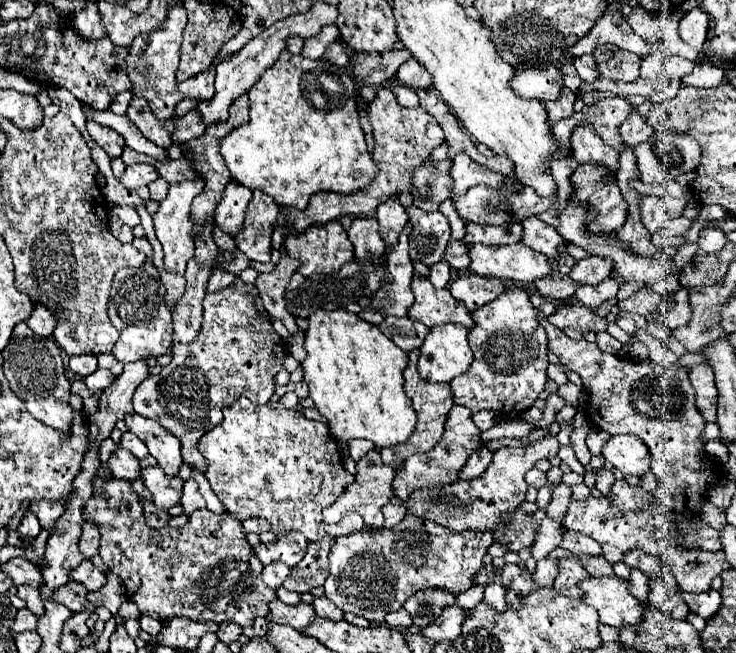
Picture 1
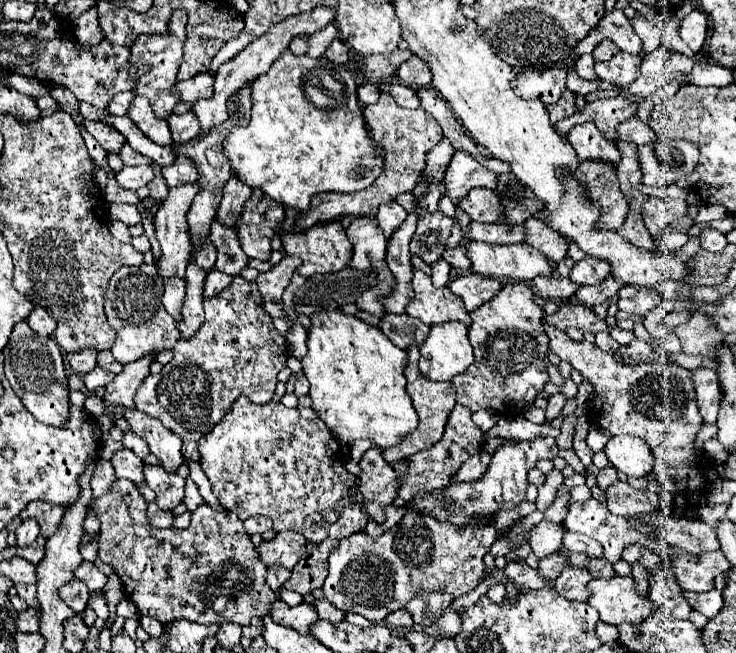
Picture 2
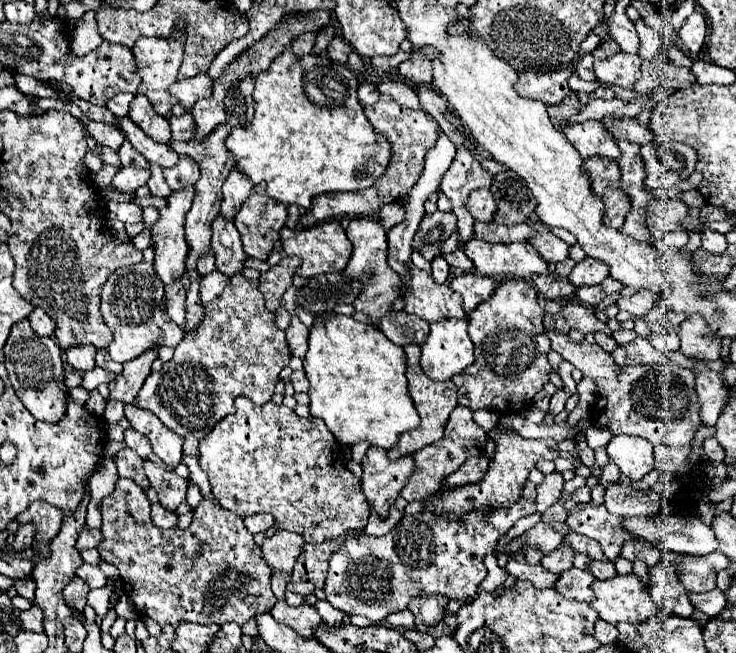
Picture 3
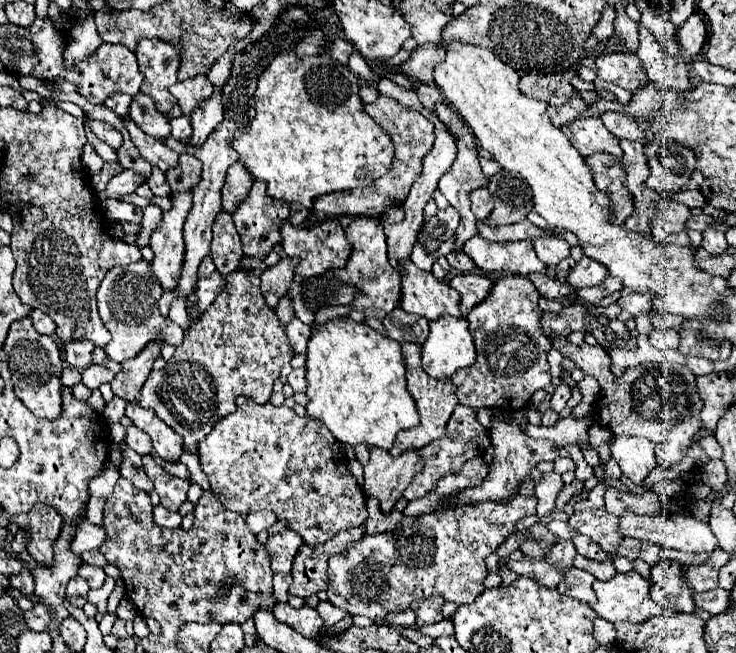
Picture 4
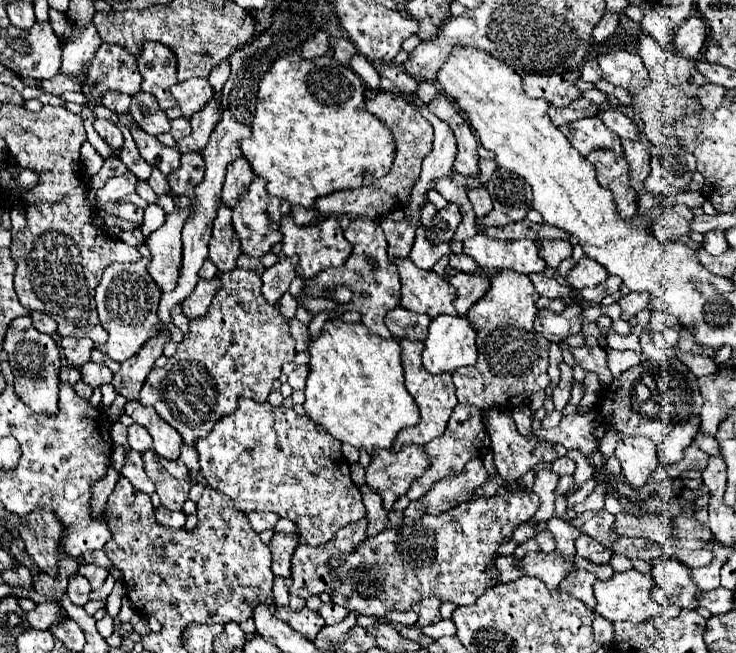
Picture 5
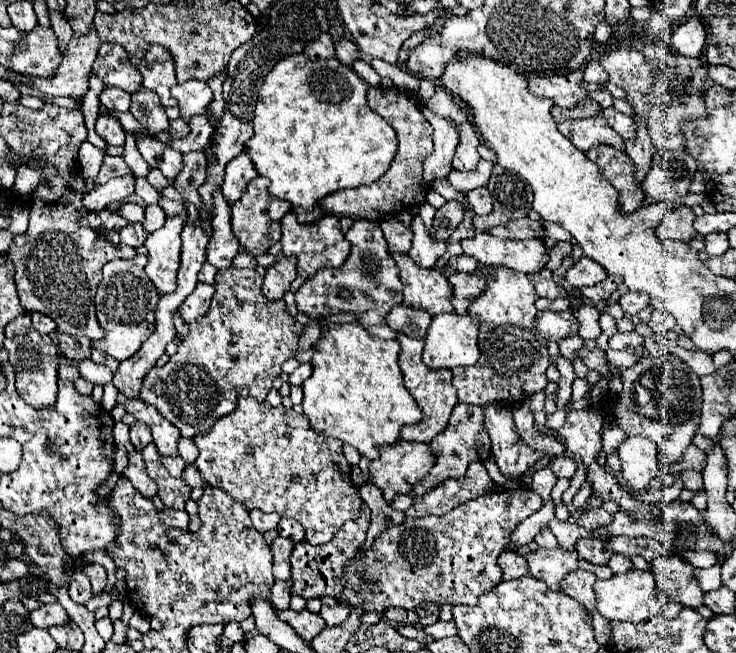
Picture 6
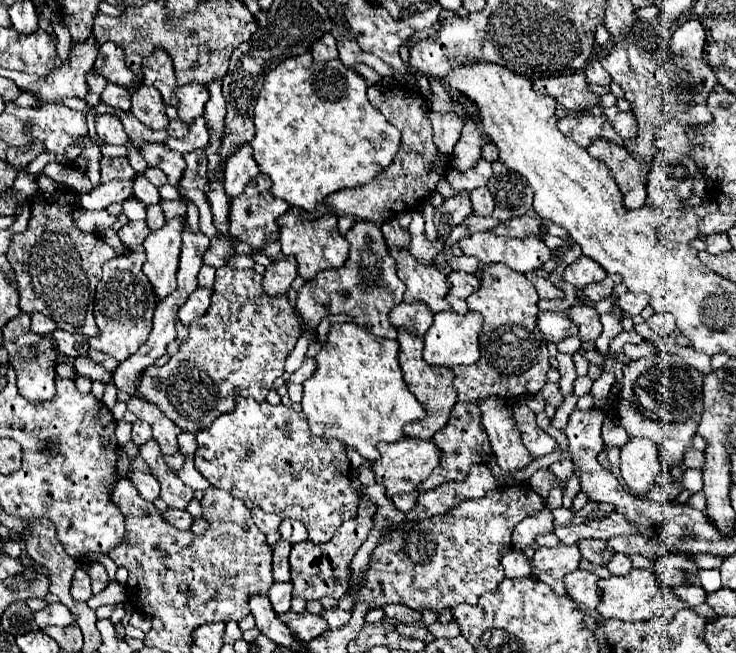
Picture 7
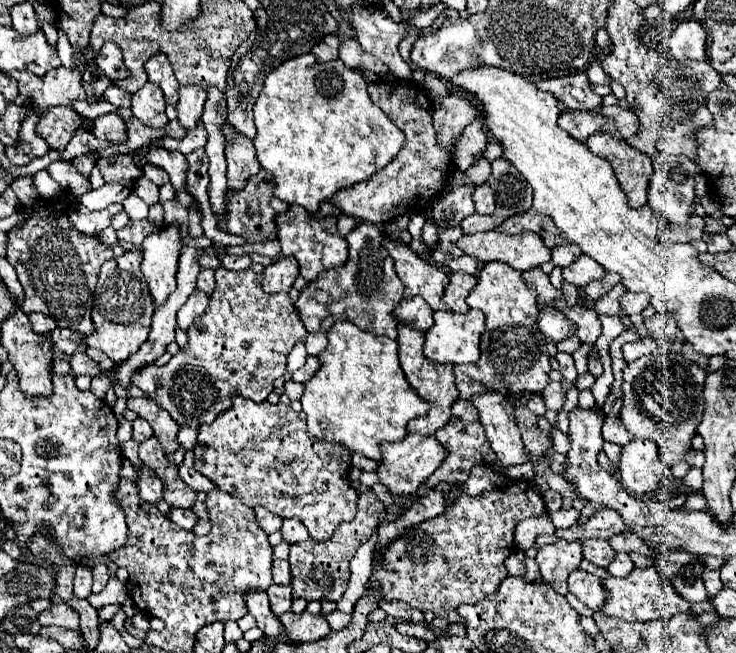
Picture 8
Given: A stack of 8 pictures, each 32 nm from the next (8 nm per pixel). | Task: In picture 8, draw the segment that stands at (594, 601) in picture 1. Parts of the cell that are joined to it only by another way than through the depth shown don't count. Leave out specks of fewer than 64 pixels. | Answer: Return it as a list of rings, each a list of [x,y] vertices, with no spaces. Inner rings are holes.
[[[654,566],[648,568],[634,568],[626,578],[606,578],[602,584],[610,590],[612,598],[604,602],[602,612],[606,616],[620,618],[624,622],[650,622],[650,620],[670,620],[678,612],[692,612],[692,604],[682,596],[676,596],[676,590],[664,582],[660,572]]]

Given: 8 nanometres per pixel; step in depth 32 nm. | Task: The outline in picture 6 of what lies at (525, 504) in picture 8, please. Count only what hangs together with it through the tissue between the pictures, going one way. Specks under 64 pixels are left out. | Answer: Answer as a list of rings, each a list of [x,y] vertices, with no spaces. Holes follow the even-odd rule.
[[[528,486],[502,488],[488,494],[476,500],[468,500],[444,516],[404,520],[402,524],[384,530],[376,538],[372,550],[366,552],[366,568],[350,560],[344,576],[346,586],[338,600],[346,600],[352,606],[362,606],[366,612],[384,612],[388,606],[416,610],[418,606],[428,602],[436,604],[438,608],[442,608],[444,604],[474,606],[480,594],[492,590],[502,582],[502,568],[498,566],[498,556],[508,548],[512,530],[518,526],[518,522],[532,516],[542,506],[542,498]]]

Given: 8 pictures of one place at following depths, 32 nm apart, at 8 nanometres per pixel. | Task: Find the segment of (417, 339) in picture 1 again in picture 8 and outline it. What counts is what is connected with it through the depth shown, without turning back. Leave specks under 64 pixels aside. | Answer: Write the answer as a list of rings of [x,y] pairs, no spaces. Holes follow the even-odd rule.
[[[414,296],[414,298],[410,298],[410,300],[402,300],[402,302],[398,304],[396,312],[394,312],[394,316],[396,316],[400,322],[408,322],[408,324],[412,324],[414,328],[424,330],[424,332],[434,324],[432,314],[434,314],[434,310],[428,308],[428,304],[426,304],[426,300],[424,300],[422,296]]]

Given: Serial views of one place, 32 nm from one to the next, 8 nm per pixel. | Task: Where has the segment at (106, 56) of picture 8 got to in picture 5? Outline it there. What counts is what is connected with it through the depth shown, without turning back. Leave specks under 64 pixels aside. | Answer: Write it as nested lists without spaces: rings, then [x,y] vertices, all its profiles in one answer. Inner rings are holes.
[[[102,44],[90,64],[90,70],[86,68],[84,72],[86,72],[84,94],[92,94],[96,102],[108,90],[120,90],[130,96],[140,92],[142,76],[138,72],[134,56],[128,54],[124,46]],[[94,82],[98,82],[98,90],[92,88]]]

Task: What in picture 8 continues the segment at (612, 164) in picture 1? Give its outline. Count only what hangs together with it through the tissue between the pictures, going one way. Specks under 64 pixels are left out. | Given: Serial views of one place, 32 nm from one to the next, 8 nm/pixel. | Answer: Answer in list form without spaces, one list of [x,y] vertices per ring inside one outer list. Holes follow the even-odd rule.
[[[570,108],[560,114],[560,126],[580,142],[586,142],[592,132],[616,132],[612,118],[602,116],[598,112],[580,112]]]

